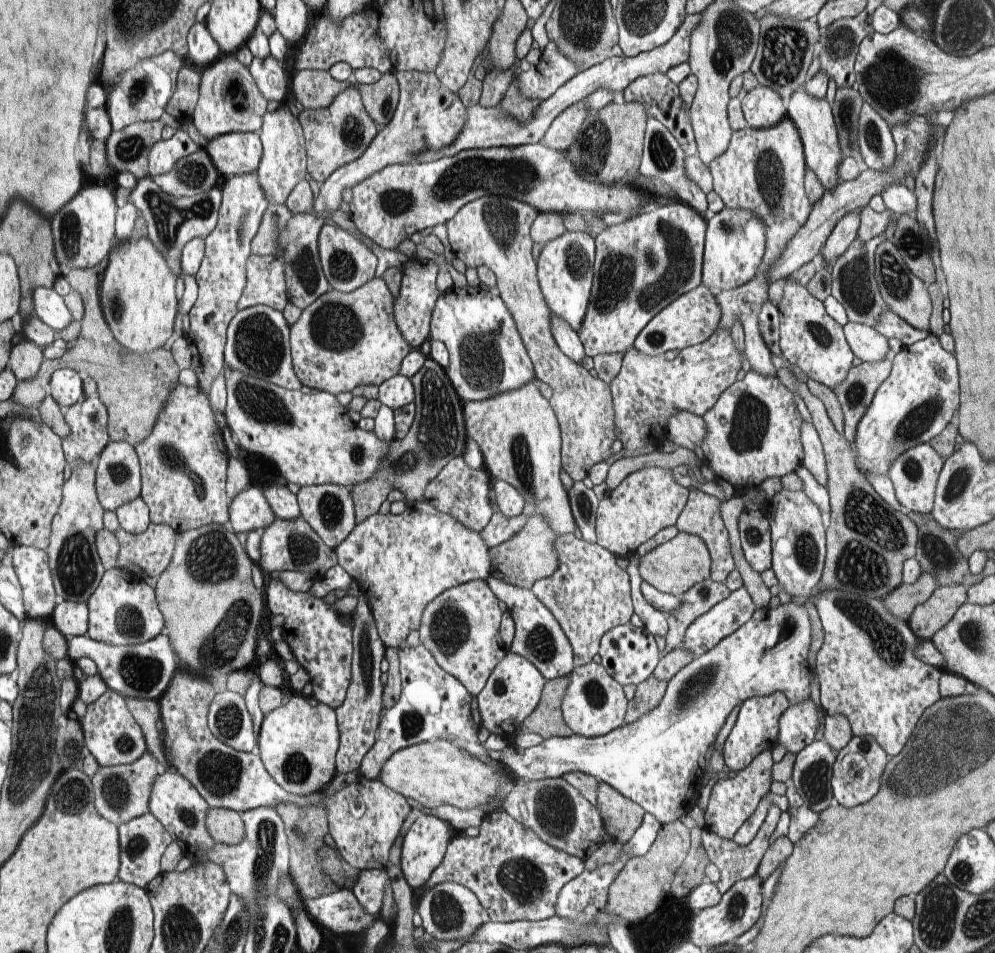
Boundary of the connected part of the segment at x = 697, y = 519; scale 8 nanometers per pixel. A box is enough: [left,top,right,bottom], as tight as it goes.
[675,488,735,583]

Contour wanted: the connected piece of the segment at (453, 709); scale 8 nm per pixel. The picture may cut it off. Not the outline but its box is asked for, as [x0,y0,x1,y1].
[361,643,498,780]

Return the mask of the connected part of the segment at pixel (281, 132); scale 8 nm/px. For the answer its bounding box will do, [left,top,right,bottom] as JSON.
[258,106,308,204]

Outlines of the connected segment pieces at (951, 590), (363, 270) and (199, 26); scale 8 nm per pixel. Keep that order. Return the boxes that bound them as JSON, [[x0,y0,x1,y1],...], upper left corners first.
[[907,584,967,640],[318,224,378,294],[188,22,222,71]]

